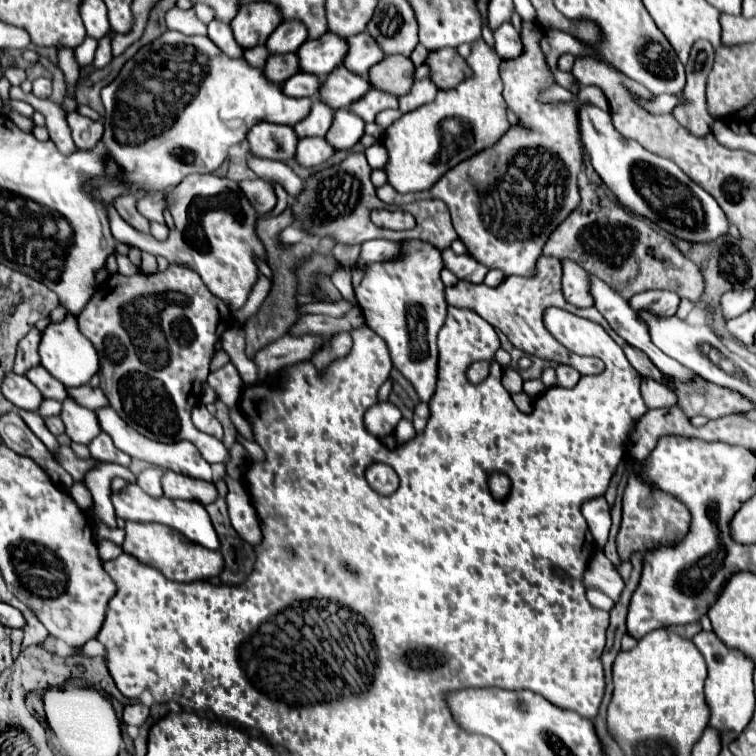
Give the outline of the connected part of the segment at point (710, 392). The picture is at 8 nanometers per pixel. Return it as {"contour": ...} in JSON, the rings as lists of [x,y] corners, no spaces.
{"contour":[[[669,380],[673,392],[677,394],[677,406],[689,416],[707,416],[707,418],[721,418],[733,412],[753,410],[751,402],[747,402],[741,394],[709,384],[709,382],[695,382],[695,384],[681,384]]]}

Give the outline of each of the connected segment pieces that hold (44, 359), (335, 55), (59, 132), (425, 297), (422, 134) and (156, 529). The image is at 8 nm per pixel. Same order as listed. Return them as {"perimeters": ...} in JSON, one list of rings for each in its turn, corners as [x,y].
{"perimeters":[[[[67,314],[65,320],[57,324],[49,324],[43,332],[43,340],[39,344],[39,356],[41,356],[41,366],[45,366],[57,380],[61,380],[67,388],[69,386],[81,386],[91,380],[93,374],[99,370],[99,356],[95,346],[81,334],[77,326],[77,316]]],[[[331,32],[323,34],[317,40],[307,40],[299,50],[299,66],[301,72],[317,74],[319,78],[325,78],[333,68],[337,68],[347,54],[347,42],[345,38],[339,38]]],[[[13,86],[9,92],[10,99],[23,100],[27,104],[31,104],[35,110],[43,112],[45,114],[45,120],[47,120],[47,130],[49,130],[49,136],[51,140],[55,142],[57,150],[61,154],[71,154],[73,150],[77,150],[71,134],[69,134],[69,126],[65,122],[65,112],[59,104],[51,104],[47,100],[41,100],[37,98],[33,93],[24,93],[20,86]]],[[[405,240],[405,258],[397,262],[377,262],[366,267],[357,302],[367,326],[375,328],[389,346],[393,366],[413,384],[421,402],[429,402],[437,380],[437,332],[445,322],[447,302],[439,272],[443,268],[441,250],[423,240]]],[[[477,40],[467,62],[473,70],[471,78],[453,90],[439,90],[433,104],[429,102],[403,114],[399,122],[387,128],[385,148],[389,160],[385,164],[385,174],[387,182],[399,190],[399,194],[429,190],[447,170],[463,158],[493,146],[509,128],[505,100],[501,96],[503,84],[499,78],[499,54],[487,48],[483,40]]],[[[127,522],[125,526],[125,542],[123,550],[127,554],[133,554],[141,562],[147,562],[155,568],[159,568],[167,578],[175,582],[193,582],[193,580],[207,580],[217,578],[221,574],[221,554],[213,552],[201,544],[189,542],[181,532],[163,526],[163,524],[151,524],[151,522]]]]}

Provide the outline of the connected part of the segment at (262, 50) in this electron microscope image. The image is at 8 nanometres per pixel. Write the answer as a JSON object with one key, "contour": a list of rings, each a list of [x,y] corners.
{"contour":[[[255,46],[255,48],[249,48],[243,52],[243,58],[249,62],[249,66],[257,66],[257,68],[265,66],[267,56],[269,56],[269,52],[265,46]]]}

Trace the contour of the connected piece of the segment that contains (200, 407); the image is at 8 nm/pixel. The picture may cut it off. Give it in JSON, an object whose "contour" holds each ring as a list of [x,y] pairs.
{"contour":[[[202,403],[197,404],[191,411],[191,419],[198,430],[215,436],[218,440],[223,440],[223,428],[215,416],[209,414],[206,406]]]}

